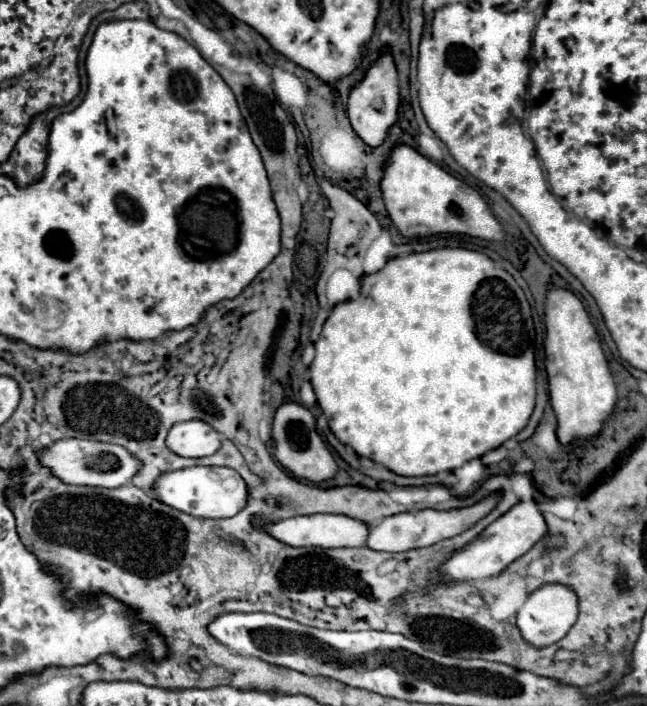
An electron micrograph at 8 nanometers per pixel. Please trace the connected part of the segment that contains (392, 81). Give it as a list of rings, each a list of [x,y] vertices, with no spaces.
[[[384,53],[364,75],[362,83],[350,91],[348,99],[348,117],[358,133],[358,137],[370,145],[380,147],[390,131],[390,127],[398,119],[398,107],[400,107],[400,87],[398,87],[398,73],[392,57]]]

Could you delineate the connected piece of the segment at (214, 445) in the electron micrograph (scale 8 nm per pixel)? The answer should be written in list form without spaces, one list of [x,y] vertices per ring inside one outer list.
[[[192,419],[176,423],[166,437],[166,445],[180,457],[208,457],[218,451],[220,435],[208,423]]]

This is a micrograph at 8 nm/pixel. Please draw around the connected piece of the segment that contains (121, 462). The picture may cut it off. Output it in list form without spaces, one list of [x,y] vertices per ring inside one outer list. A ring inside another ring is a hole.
[[[60,439],[36,453],[42,467],[46,467],[54,477],[66,485],[92,485],[92,487],[120,487],[130,481],[140,469],[140,461],[132,459],[128,451],[120,445],[86,441],[86,439]]]

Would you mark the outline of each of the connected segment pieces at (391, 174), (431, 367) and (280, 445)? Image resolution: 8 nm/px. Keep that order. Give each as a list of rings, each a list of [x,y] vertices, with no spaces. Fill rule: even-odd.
[[[398,145],[392,151],[380,187],[390,219],[404,237],[460,233],[484,241],[504,241],[504,231],[482,195],[408,145]]]
[[[434,249],[426,253],[410,253],[404,257],[390,259],[384,269],[378,273],[366,275],[360,297],[354,301],[338,303],[330,317],[324,323],[322,335],[316,341],[316,357],[310,365],[310,383],[314,387],[318,405],[328,419],[330,431],[344,445],[350,445],[360,457],[366,457],[374,463],[384,465],[396,475],[420,477],[420,475],[436,475],[440,471],[454,471],[462,467],[470,459],[478,459],[484,453],[500,447],[504,441],[518,435],[532,411],[536,397],[536,359],[534,359],[534,321],[528,299],[510,273],[496,267],[490,257],[470,249]]]
[[[284,403],[278,407],[274,415],[272,441],[274,441],[274,457],[280,461],[282,467],[286,467],[298,479],[306,479],[310,483],[322,483],[332,479],[338,471],[332,453],[328,451],[322,437],[316,433],[314,415],[304,405]]]

